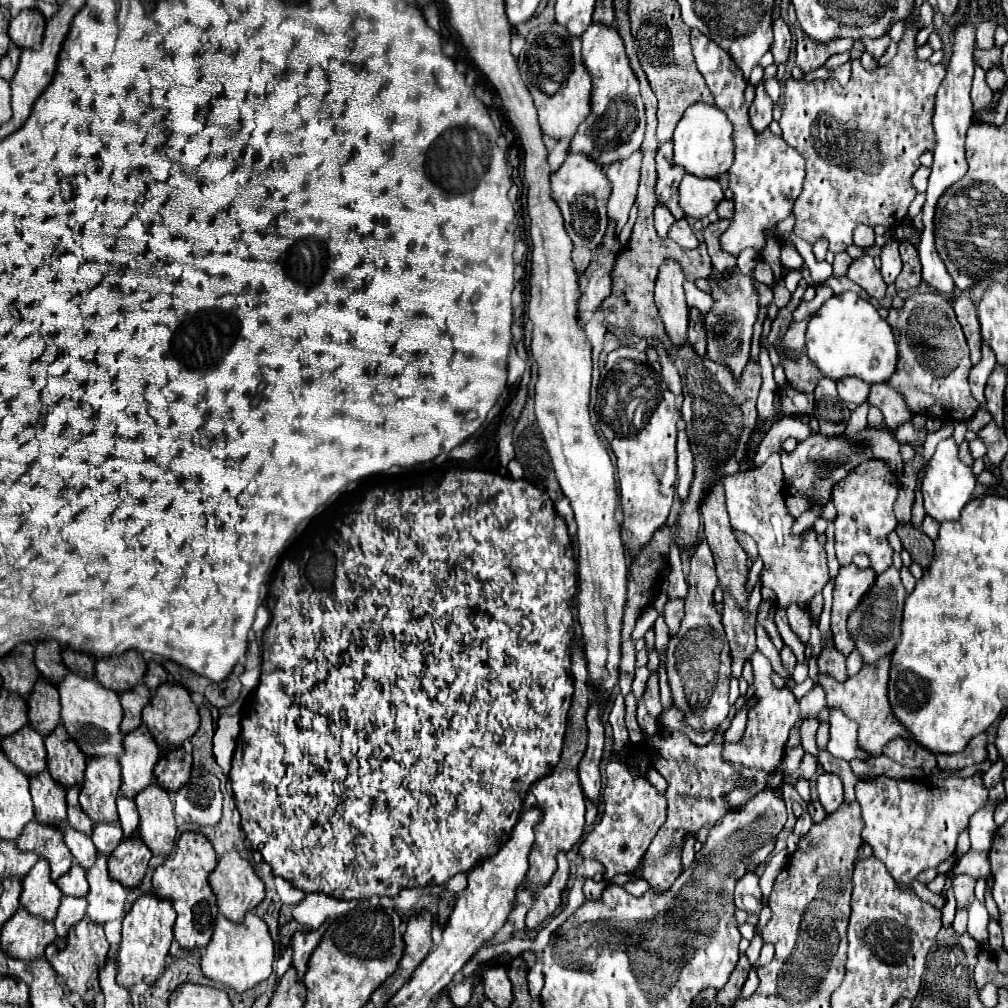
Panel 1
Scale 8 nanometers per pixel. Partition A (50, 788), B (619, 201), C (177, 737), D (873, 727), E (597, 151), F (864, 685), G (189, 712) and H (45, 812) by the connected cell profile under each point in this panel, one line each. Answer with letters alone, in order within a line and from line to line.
A H
B
C G
D F
E

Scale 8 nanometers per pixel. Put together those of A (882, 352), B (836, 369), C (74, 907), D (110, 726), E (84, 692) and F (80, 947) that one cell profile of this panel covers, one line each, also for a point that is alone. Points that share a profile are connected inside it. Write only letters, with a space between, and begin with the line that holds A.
A B
C
D E
F

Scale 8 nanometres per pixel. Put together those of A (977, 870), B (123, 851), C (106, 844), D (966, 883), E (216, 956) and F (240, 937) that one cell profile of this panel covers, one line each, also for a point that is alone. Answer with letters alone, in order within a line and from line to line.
A
B
C
D
E F

